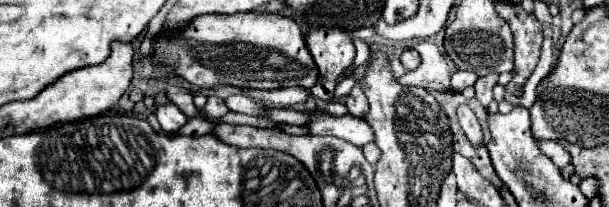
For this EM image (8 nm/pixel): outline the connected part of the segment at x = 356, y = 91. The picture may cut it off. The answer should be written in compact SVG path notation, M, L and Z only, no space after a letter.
M359 81L355 83L353 91L347 95L345 105L347 105L347 109L349 109L349 113L351 113L353 117L363 117L363 115L367 113L367 97L365 97Z

